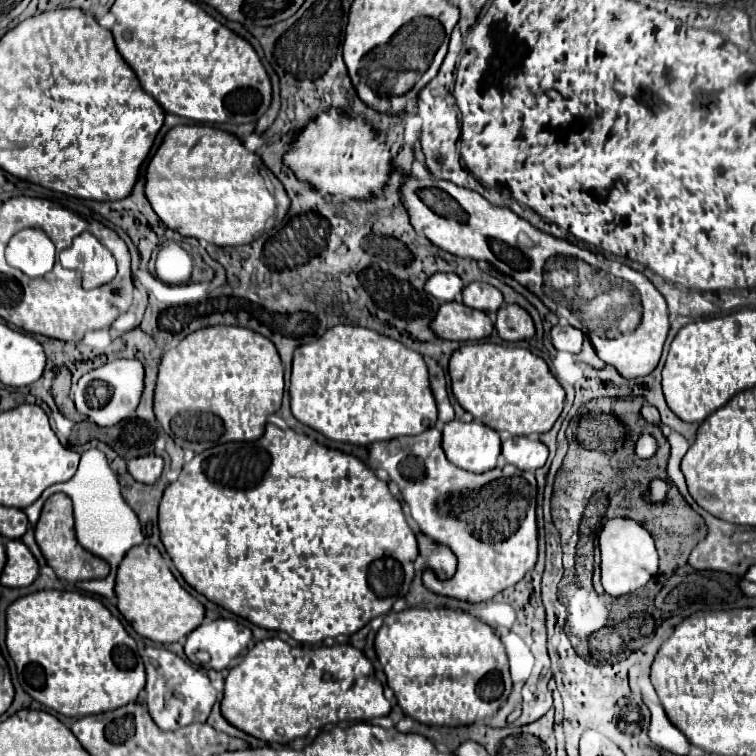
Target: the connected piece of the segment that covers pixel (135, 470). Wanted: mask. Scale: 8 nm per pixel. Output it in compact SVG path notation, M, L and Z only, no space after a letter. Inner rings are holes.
M154 453L141 456L141 458L133 458L133 460L129 460L127 470L131 472L131 476L137 482L155 484L163 472L163 458L155 456Z

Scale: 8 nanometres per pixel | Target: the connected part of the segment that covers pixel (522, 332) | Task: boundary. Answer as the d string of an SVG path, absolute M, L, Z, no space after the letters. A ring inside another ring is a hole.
M505 304L497 312L495 330L499 338L515 342L515 340L527 340L535 336L535 326L531 316L517 304Z

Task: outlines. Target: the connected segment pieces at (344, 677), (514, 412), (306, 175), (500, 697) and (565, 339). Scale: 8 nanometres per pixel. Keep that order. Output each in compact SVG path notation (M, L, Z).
M269 638L257 642L247 652L243 662L231 668L229 676L225 678L225 698L221 702L221 712L229 724L237 726L239 730L267 742L285 744L293 738L307 736L313 728L321 730L327 724L387 716L391 712L391 704L383 694L383 684L377 680L371 660L351 644L301 648L289 646L279 638Z
M467 344L453 352L449 362L449 376L451 376L451 390L457 402L473 414L475 420L481 420L485 426L501 432L509 432L511 436L527 436L527 434L543 434L553 428L555 420L559 418L565 402L563 386L551 384L551 372L543 358L533 354L528 348L520 346L494 344Z
M327 110L321 112L313 124L309 124L299 136L297 142L291 144L291 150L285 154L283 162L301 178L311 182L313 188L317 188L321 194L333 194L339 200L345 198L367 198L371 194L379 194L383 184L387 182L389 174L389 154L385 144L379 140L379 136L363 122L363 120L349 120L341 118L339 110Z
M409 608L403 612L389 612L385 616L383 626L377 632L375 638L375 650L377 650L377 658L387 674L387 684L389 688L395 692L399 706L403 708L403 712L407 716L411 716L413 720L421 722L421 724L431 724L431 726L461 726L461 724L473 724L475 720L483 720L487 716L493 716L509 698L511 694L511 678L509 678L509 658L505 652L505 646L501 642L501 638L493 632L493 628L489 628L485 622L481 622L479 618L467 614L467 612L457 612L451 608Z
M553 326L551 330L551 342L557 350L567 350L567 352L581 352L581 342L583 342L583 332L573 328L573 326Z

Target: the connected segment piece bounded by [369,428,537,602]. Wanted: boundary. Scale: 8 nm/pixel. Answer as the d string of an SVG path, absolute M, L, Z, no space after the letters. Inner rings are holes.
M431 428L419 436L397 438L395 442L375 442L369 446L371 460L377 460L383 470L397 482L405 502L411 508L413 520L419 524L421 534L447 546L457 558L457 570L449 580L423 580L423 584L445 596L461 600L481 602L493 598L497 592L519 582L525 572L537 564L537 518L535 518L535 496L537 482L533 472L523 472L511 464L497 466L483 474L473 474L453 466L441 448L441 430Z

